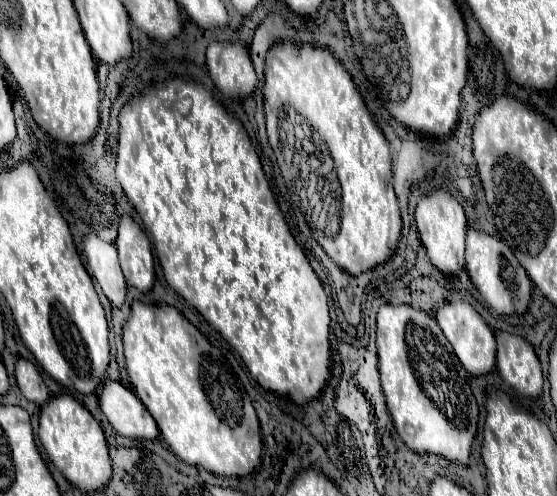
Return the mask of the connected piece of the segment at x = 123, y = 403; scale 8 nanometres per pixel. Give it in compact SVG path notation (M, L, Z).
M105 380L99 394L99 406L121 436L135 440L155 440L159 436L151 414L147 414L141 400L121 382Z

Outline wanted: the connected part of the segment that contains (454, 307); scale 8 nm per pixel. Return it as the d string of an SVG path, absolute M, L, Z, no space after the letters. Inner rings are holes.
M463 300L453 302L453 304L443 304L435 312L435 318L437 318L443 334L451 342L461 366L471 376L483 376L483 374L489 374L495 368L495 336L471 304L467 304Z

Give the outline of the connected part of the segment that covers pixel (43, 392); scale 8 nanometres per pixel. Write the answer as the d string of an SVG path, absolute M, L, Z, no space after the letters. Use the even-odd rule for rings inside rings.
M19 360L15 366L15 378L17 378L17 386L23 392L23 396L33 402L33 404L45 404L49 400L49 390L41 380L39 370L35 368L33 362L29 360Z

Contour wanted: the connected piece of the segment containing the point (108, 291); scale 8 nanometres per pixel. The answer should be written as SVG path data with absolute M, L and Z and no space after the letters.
M89 234L83 238L83 248L85 248L89 270L93 278L99 282L103 294L109 298L109 302L115 308L121 308L127 294L127 284L121 274L115 244L109 244L99 236Z

